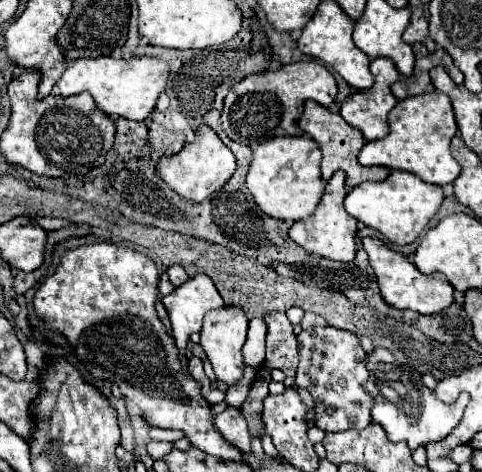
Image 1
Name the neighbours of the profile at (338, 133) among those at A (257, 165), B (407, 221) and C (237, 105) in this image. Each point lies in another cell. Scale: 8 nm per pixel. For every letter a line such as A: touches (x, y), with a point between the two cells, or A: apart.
A: touches (320, 155)
B: touches (371, 181)
C: touches (302, 112)

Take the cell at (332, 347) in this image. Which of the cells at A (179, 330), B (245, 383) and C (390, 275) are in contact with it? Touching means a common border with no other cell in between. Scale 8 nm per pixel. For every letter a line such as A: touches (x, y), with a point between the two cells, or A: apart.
A: apart
B: apart
C: apart

